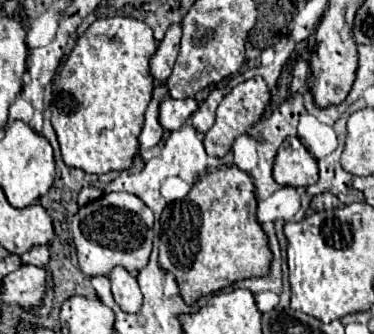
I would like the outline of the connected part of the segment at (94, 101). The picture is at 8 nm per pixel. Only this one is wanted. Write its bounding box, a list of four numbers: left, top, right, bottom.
[51,18,157,174]

